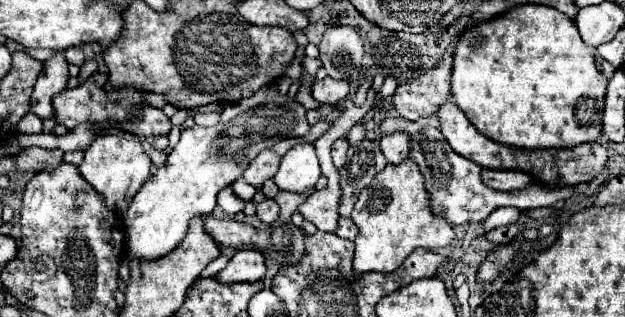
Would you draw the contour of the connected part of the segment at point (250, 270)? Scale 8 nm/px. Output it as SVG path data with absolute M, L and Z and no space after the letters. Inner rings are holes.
M238 250L224 270L220 270L214 278L220 284L234 284L234 282L254 282L262 280L266 274L264 256L258 250Z

